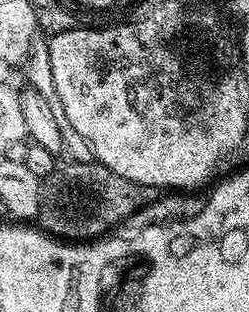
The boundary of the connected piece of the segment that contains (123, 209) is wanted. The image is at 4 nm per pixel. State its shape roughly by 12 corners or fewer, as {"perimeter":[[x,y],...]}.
{"perimeter":[[67,161],[38,191],[37,225],[97,240],[160,197],[101,162]]}

